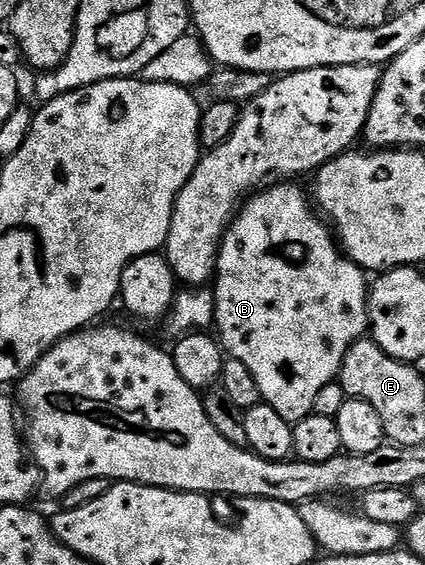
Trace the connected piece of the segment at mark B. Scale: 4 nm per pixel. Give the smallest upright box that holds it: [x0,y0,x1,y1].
[213,182,369,426]

